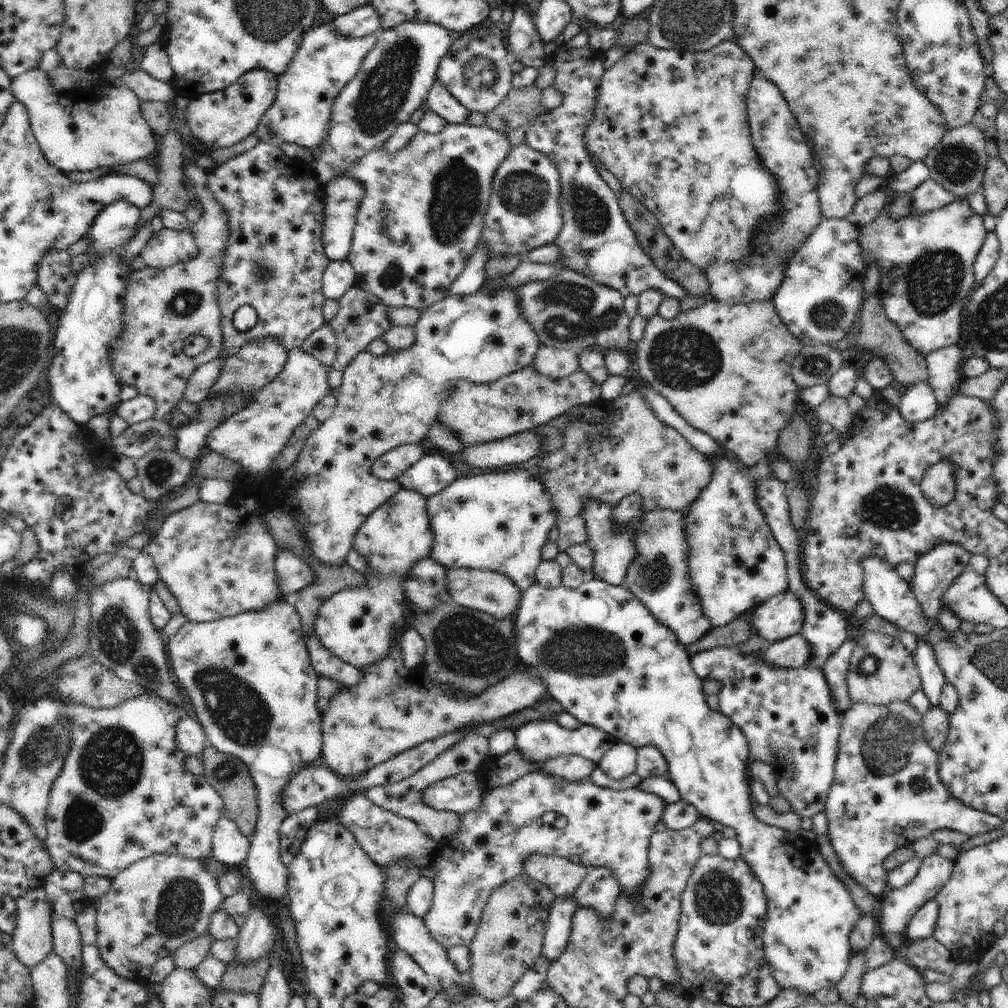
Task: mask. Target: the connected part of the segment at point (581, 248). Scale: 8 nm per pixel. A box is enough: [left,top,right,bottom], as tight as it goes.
[524,43,688,301]

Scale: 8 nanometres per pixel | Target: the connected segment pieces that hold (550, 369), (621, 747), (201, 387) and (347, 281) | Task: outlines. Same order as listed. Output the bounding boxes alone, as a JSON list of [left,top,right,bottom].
[[531,345,579,380],[597,741,637,780],[183,356,224,404],[321,259,355,299]]

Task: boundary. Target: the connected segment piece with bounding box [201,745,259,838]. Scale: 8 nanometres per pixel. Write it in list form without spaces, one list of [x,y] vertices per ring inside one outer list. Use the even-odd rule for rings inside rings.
[[[208,745],[201,755],[205,769],[204,778],[224,800],[228,818],[237,826],[242,835],[252,838],[256,830],[259,807],[257,804],[257,789],[244,762],[236,756],[231,756]]]

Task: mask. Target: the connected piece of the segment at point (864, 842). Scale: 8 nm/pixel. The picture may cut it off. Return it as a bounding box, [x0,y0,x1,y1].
[824,700,1003,899]

